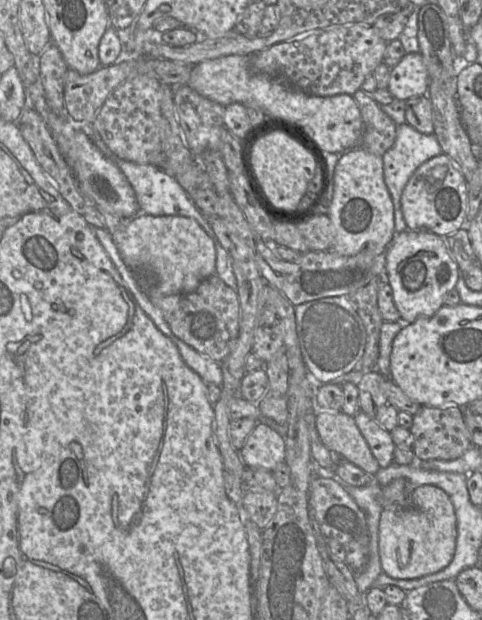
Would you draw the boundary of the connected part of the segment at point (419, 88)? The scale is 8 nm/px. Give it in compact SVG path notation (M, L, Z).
M406 53L391 69L387 89L395 99L406 101L427 95L428 84L429 74L421 53Z

